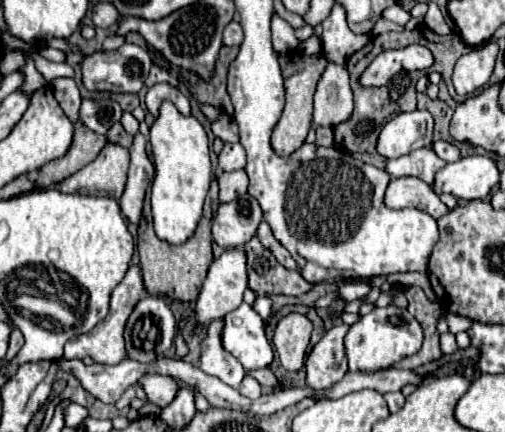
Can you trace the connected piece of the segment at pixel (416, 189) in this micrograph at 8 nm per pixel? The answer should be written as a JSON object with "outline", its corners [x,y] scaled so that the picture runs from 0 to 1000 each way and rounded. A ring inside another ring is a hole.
{"outline":[[[784,412],[772,417],[764,440],[764,472],[772,481],[808,481],[820,477],[828,486],[848,491],[855,505],[875,505],[891,491],[891,481],[867,458],[851,426],[832,412]]]}

